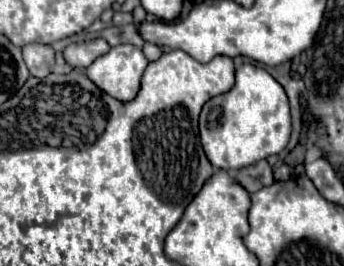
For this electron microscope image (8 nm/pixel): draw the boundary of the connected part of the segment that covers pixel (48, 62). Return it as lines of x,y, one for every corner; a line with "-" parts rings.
31,43
23,47
23,59
29,67
29,73
43,79
45,75
49,75
55,67
55,51
51,45
43,45
43,43

